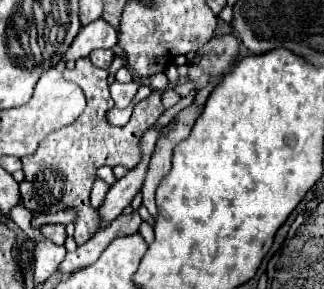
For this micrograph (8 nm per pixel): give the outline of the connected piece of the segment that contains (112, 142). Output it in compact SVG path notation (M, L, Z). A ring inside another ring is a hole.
M80 58L74 66L74 70L70 68L64 68L64 78L68 82L74 82L82 88L86 100L88 100L88 106L86 110L70 124L70 126L64 126L52 134L48 134L38 150L32 154L32 156L24 156L20 158L22 160L22 170L26 174L26 180L20 184L20 192L22 192L22 204L32 210L32 212L40 212L40 200L42 200L42 212L50 212L46 210L46 204L66 204L66 208L76 208L78 210L78 220L76 220L76 244L84 244L92 232L96 230L96 224L98 224L98 212L90 206L90 190L92 190L92 184L96 180L96 170L100 166L126 166L126 168L136 168L136 164L140 162L140 136L144 136L144 128L150 128L160 116L162 116L162 92L154 90L146 100L138 102L133 109L132 118L130 118L130 124L124 126L124 128L116 128L116 126L110 126L108 120L106 120L106 112L110 110L112 102L110 102L110 92L108 92L108 70L102 70L102 68L96 68L90 58Z

